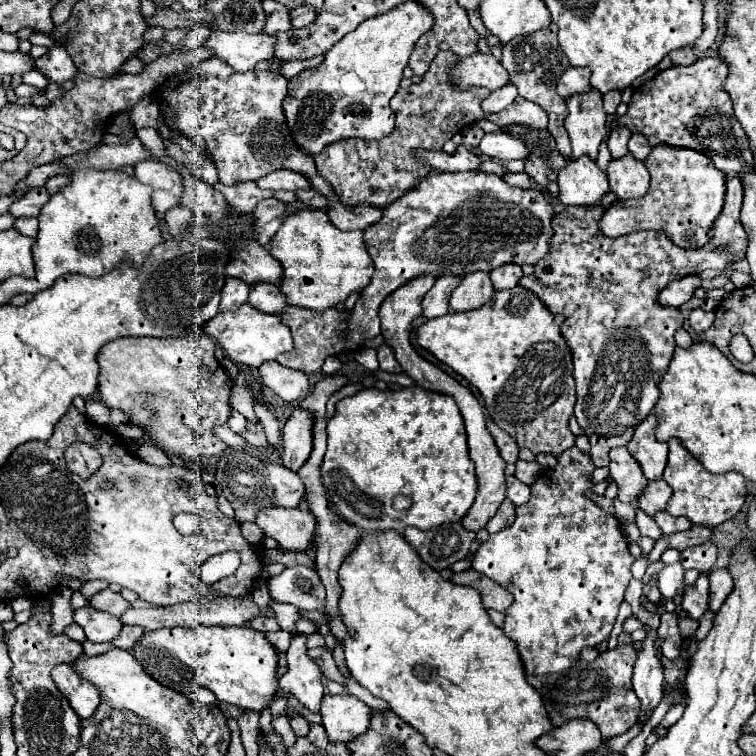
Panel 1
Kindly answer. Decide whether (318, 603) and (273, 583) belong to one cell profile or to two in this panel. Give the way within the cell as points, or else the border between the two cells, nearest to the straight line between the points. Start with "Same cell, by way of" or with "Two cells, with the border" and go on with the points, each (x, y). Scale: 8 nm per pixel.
Same cell, by way of (295, 596)

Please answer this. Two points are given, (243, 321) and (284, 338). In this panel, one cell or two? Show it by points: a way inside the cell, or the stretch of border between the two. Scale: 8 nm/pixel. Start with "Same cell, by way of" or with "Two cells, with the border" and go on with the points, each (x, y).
Same cell, by way of (265, 330)

